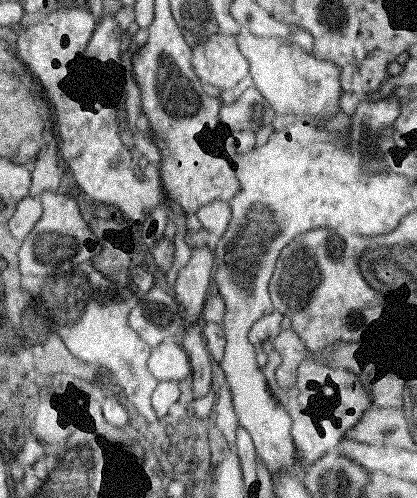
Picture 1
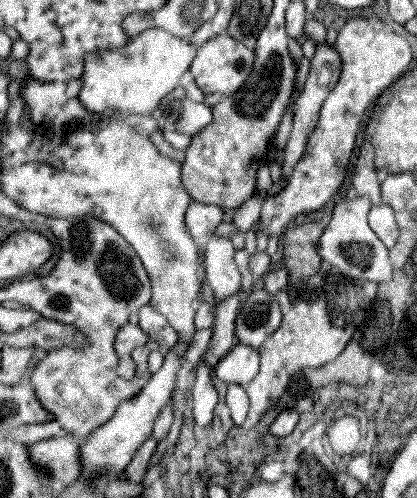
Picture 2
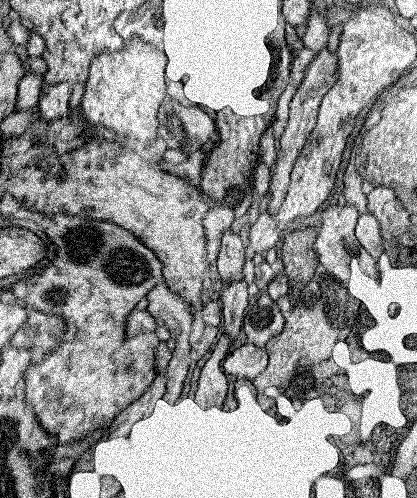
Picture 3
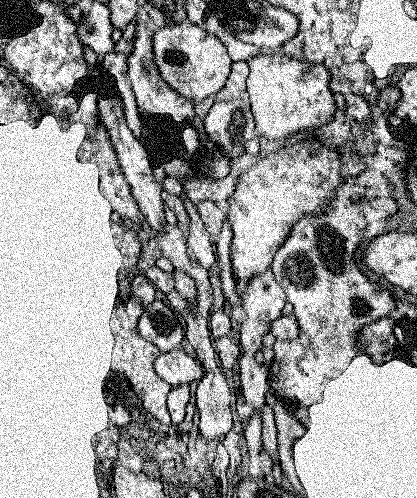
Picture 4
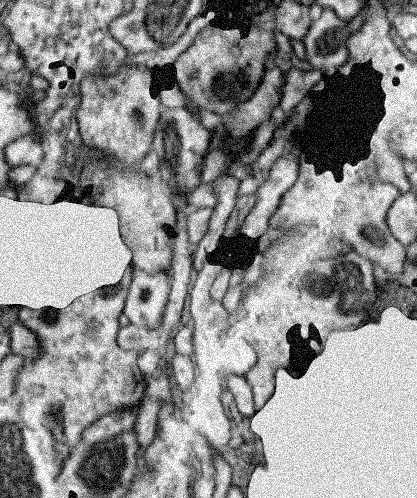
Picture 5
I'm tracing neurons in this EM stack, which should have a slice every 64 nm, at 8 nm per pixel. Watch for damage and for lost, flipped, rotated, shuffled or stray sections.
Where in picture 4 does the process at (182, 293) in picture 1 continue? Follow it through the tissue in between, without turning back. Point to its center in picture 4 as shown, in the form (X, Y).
(199, 247)

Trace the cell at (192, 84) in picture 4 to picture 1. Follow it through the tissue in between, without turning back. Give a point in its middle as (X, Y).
(216, 62)

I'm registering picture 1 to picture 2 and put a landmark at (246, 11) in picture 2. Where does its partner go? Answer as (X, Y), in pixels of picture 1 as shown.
(193, 2)

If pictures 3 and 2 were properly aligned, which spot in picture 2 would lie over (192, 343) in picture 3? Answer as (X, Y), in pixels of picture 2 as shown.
(184, 352)

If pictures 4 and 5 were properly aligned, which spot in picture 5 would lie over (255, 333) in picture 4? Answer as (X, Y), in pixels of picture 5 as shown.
(156, 346)

